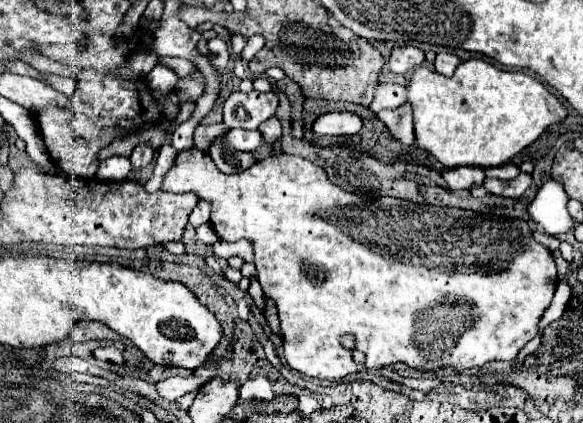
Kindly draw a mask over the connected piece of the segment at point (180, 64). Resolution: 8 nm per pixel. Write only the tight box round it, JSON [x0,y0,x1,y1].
[159,57,195,77]

